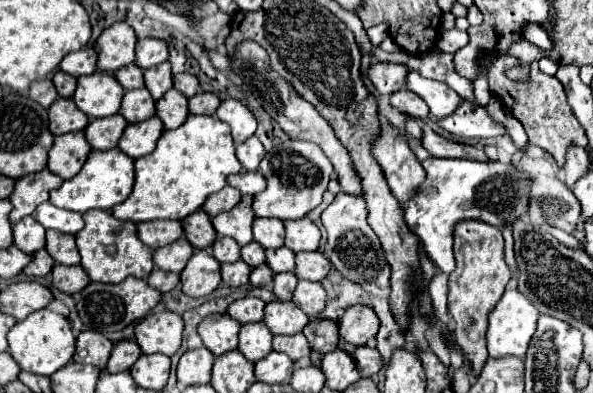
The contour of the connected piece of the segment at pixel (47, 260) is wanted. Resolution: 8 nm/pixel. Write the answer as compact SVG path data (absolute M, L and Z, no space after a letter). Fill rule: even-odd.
M37 250L37 252L33 254L31 264L25 266L23 272L29 274L29 276L45 276L45 274L35 274L35 272L51 272L53 264L55 264L55 260L47 254L47 250Z

